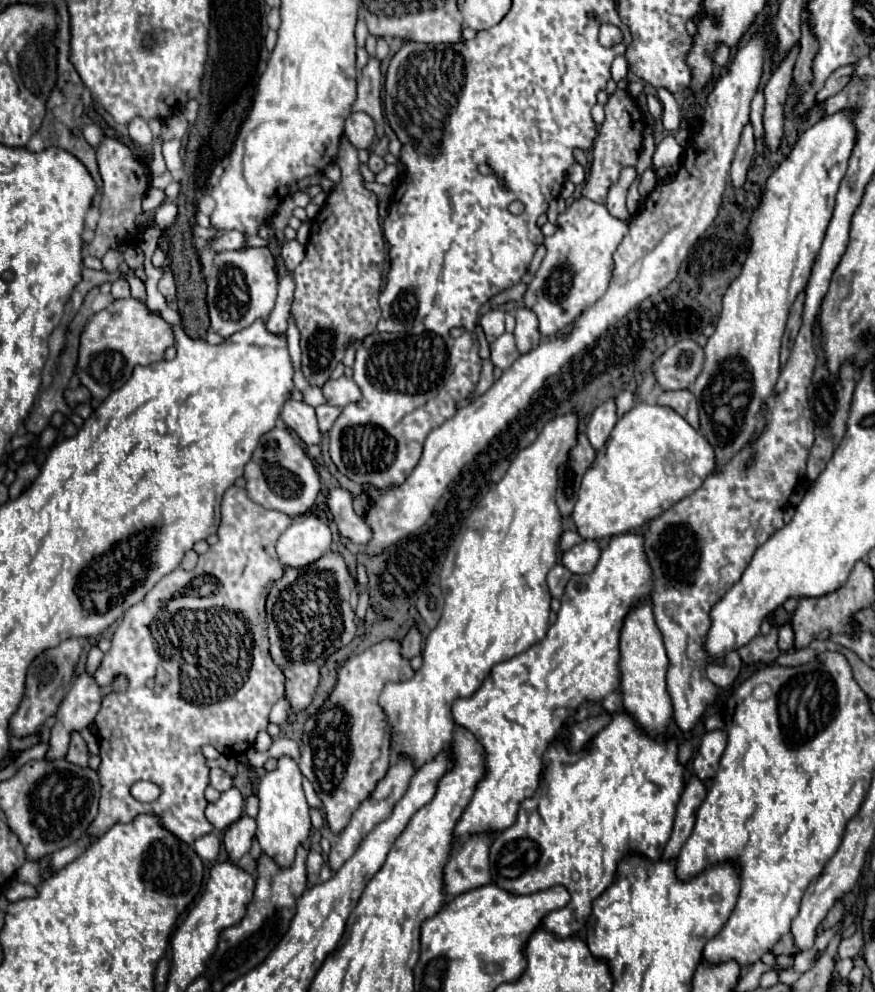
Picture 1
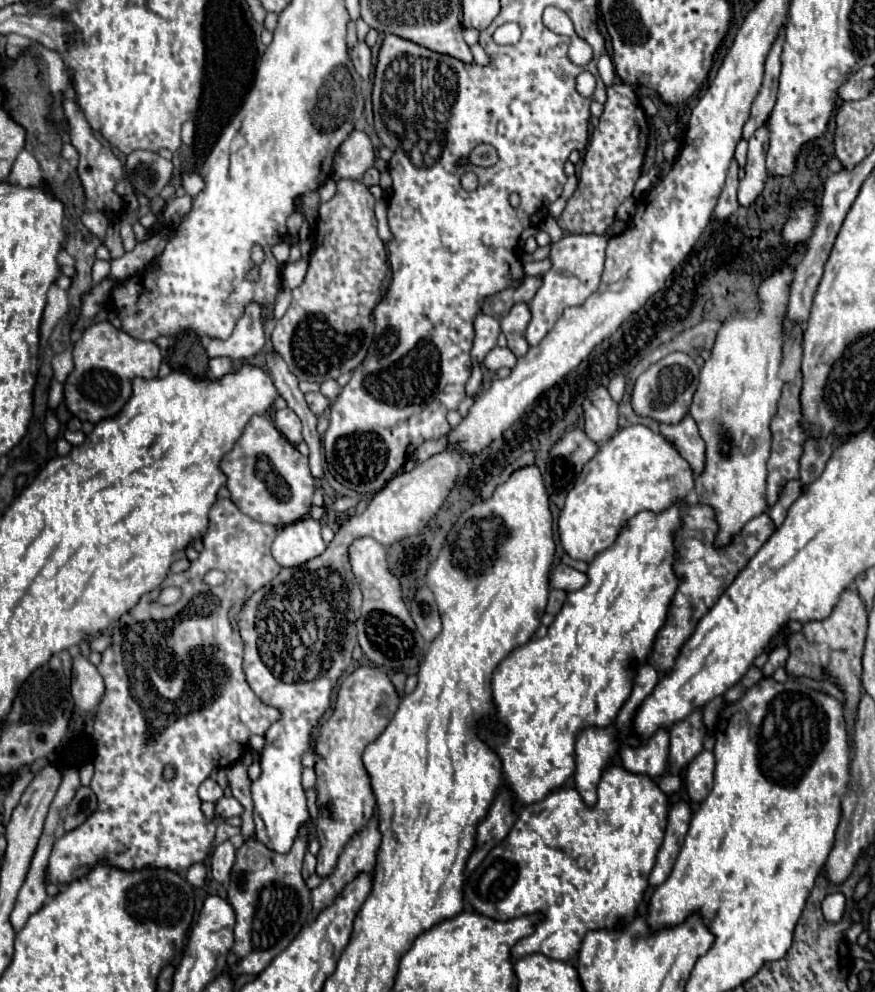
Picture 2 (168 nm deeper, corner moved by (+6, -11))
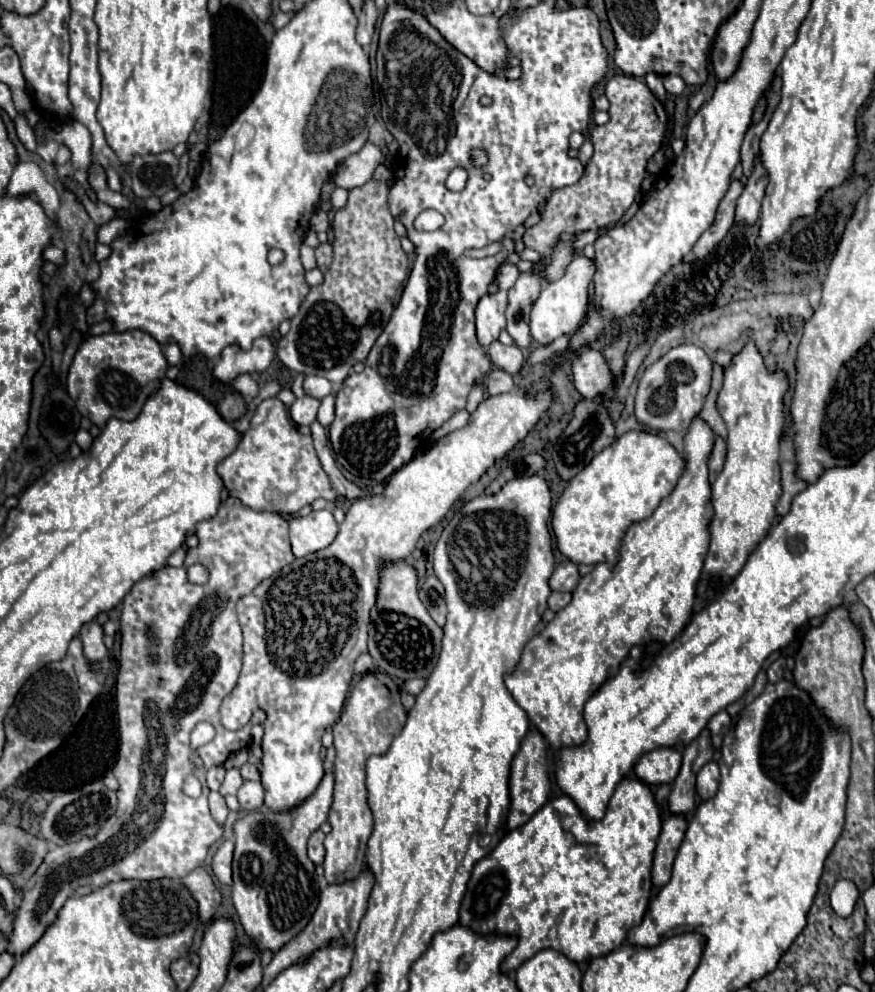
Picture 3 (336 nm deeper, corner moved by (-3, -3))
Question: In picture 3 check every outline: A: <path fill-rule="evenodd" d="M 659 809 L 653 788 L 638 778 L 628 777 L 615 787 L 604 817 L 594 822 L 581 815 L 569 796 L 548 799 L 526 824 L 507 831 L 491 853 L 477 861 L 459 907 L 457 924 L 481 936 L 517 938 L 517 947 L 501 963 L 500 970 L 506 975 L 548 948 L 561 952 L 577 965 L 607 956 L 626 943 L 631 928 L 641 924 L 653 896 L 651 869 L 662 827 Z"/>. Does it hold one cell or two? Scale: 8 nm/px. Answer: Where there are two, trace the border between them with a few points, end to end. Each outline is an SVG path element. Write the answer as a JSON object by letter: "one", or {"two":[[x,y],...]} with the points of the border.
{"A":"one"}

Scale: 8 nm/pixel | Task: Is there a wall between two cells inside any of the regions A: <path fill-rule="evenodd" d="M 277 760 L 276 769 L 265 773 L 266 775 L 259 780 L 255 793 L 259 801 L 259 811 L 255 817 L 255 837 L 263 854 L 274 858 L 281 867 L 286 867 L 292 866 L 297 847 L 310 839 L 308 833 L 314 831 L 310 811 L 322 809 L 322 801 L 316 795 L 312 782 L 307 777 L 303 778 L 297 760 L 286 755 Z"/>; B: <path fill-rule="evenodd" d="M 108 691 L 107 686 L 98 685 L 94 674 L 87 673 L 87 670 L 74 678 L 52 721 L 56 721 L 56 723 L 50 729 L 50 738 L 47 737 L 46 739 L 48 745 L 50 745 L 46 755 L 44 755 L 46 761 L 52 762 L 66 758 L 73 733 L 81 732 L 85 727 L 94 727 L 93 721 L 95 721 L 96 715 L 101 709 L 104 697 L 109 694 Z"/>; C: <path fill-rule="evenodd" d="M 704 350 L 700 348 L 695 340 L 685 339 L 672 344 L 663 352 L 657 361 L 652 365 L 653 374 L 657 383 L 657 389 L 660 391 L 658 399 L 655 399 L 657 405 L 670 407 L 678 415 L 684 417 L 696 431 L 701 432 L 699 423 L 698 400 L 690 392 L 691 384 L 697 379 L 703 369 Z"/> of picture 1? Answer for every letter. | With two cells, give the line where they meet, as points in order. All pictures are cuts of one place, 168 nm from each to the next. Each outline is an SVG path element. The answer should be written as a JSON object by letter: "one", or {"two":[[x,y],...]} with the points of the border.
{"A":{"two":[[303,778],[301,788],[310,809]]},"B":"one","C":{"two":[[688,390],[664,390],[660,392]]}}

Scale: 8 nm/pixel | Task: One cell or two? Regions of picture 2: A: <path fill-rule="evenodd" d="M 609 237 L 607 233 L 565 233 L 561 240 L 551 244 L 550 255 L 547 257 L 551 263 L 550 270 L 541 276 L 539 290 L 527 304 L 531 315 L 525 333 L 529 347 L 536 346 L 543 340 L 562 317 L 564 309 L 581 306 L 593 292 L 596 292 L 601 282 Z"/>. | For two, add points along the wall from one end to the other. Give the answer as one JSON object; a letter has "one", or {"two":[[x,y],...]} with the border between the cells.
{"A":"one"}

